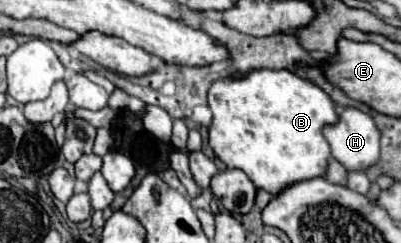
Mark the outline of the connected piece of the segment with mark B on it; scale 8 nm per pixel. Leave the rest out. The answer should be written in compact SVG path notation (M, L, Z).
M254 69L240 77L216 79L208 89L208 107L214 115L208 131L208 141L216 157L228 167L242 169L258 189L276 195L296 181L320 177L326 173L330 145L322 135L322 127L336 123L338 115L334 101L310 79L304 79L288 69Z

